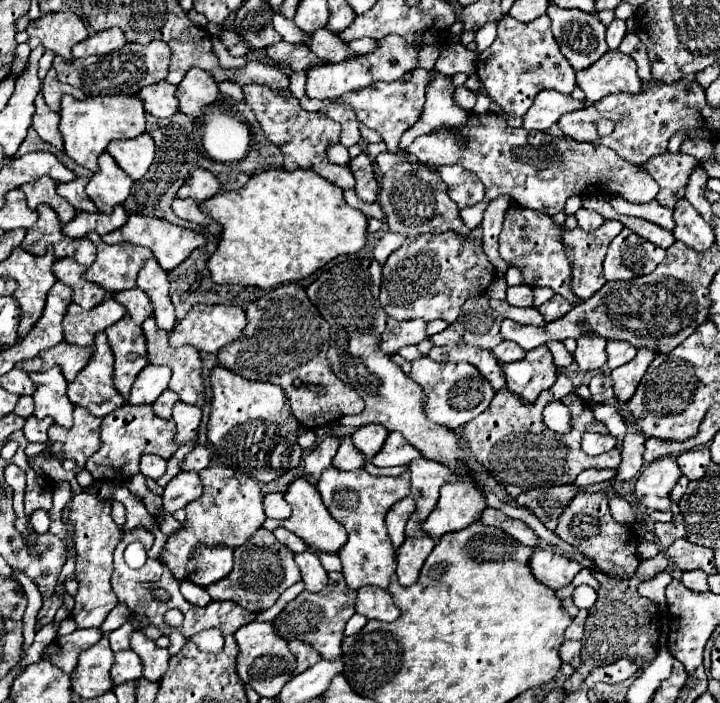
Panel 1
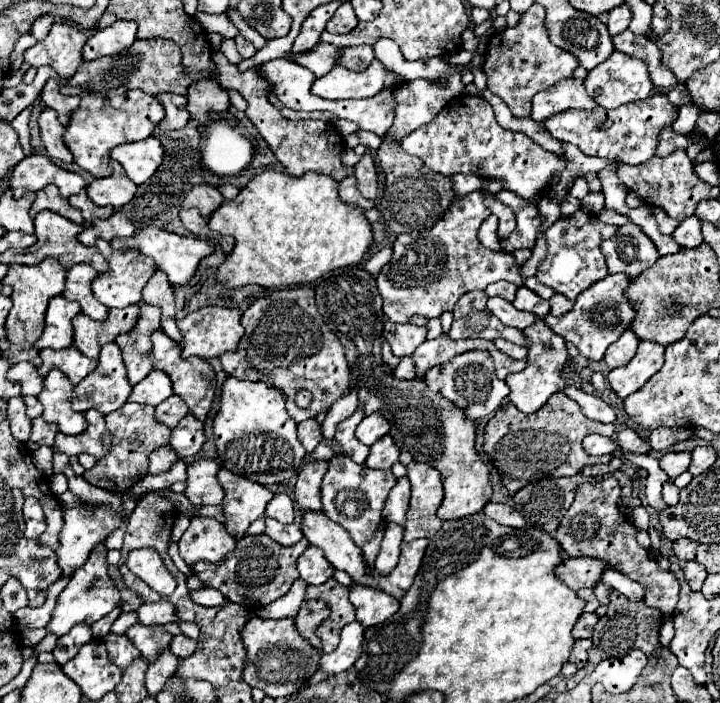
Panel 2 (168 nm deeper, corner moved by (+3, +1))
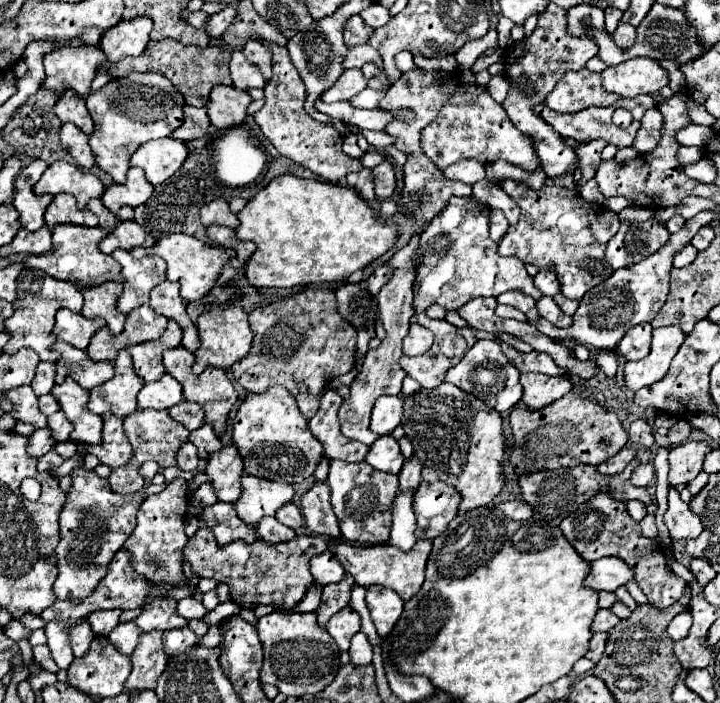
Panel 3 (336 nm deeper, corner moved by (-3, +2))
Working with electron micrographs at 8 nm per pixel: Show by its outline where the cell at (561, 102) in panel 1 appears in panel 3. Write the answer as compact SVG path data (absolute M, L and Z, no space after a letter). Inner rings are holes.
M581 68L577 72L569 70L547 94L545 104L555 112L579 112L589 106L611 106L621 96L615 96L603 88L601 74Z

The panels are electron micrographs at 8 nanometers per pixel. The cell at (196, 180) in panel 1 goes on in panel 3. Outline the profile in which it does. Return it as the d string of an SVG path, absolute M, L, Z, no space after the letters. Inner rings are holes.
M223 198L213 200L211 204L205 204L201 208L201 222L205 226L219 224L219 226L227 226L227 228L233 228L233 230L239 226L237 216L229 210L229 204Z

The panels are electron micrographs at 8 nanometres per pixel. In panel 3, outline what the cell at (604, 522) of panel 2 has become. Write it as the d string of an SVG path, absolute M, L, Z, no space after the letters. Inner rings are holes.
M603 490L597 496L593 496L577 512L567 516L559 524L559 528L563 530L565 538L573 544L573 548L579 552L579 556L585 558L587 562L599 560L603 556L617 556L617 558L625 560L635 570L635 580L637 580L639 588L643 590L643 594L649 598L649 604L655 604L657 608L667 608L683 596L685 582L667 570L665 556L663 556L657 540L645 538L641 534L639 522L635 522L629 516L627 506L623 502L611 498L609 492Z

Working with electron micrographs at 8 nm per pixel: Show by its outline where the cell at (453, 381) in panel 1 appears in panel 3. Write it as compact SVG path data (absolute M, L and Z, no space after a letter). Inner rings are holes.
M479 340L459 364L447 370L445 380L463 388L465 392L471 392L473 396L483 398L487 404L495 406L495 410L499 412L513 408L523 396L523 388L519 384L519 370L509 364L507 356L501 352L495 340ZM499 366L505 366L505 368L499 368Z

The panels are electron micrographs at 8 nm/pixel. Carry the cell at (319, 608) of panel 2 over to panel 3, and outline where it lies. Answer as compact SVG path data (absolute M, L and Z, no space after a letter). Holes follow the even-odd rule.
M345 574L345 578L337 584L327 584L323 588L323 606L319 606L317 610L317 622L321 626L327 624L327 620L337 614L341 608L345 608L349 604L351 598L351 590L355 586L355 580L351 578L351 574Z

